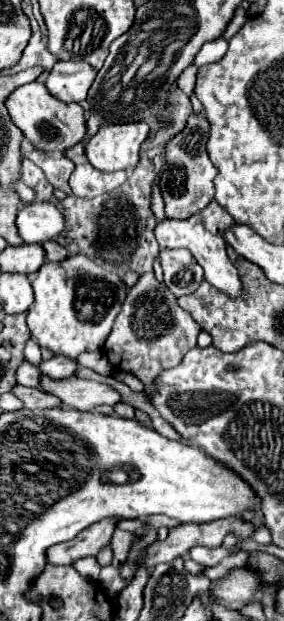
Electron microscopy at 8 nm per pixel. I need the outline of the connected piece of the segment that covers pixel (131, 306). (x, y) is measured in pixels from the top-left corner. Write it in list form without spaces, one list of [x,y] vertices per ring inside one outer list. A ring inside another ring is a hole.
[[[152,272],[142,274],[138,282],[128,290],[122,310],[114,320],[114,328],[104,344],[104,354],[116,370],[136,374],[142,384],[150,386],[160,370],[176,366],[182,356],[196,346],[200,326],[192,316],[176,304],[176,296],[160,284]]]

